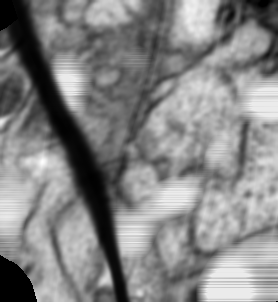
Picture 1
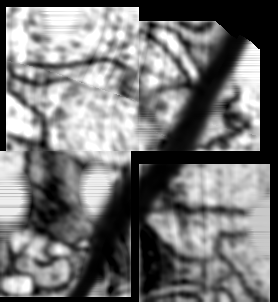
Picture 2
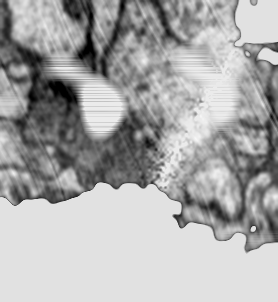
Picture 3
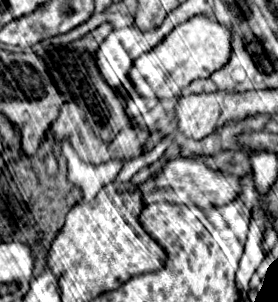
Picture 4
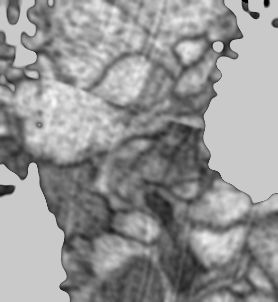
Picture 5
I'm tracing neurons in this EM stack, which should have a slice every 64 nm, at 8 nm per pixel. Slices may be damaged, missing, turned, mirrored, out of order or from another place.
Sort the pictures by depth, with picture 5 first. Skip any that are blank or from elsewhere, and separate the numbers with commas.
5, 4, 2, 1, 3

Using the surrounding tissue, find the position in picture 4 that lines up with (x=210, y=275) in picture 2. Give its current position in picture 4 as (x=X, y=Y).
(x=120, y=10)

